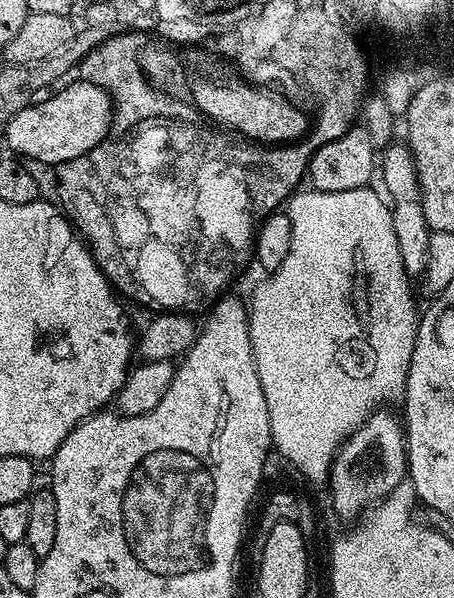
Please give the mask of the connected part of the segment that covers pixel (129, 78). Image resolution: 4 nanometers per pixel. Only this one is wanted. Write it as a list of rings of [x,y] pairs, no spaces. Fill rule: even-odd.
[[[130,32],[114,35],[93,48],[82,65],[83,75],[88,79],[93,79],[95,83],[102,84],[103,89],[110,95],[110,102],[114,105],[112,127],[118,133],[129,133],[135,130],[139,114],[146,116],[154,114],[160,117],[161,112],[171,109],[170,101],[150,91],[142,81],[142,75],[138,71],[138,39],[140,37],[130,37]]]

